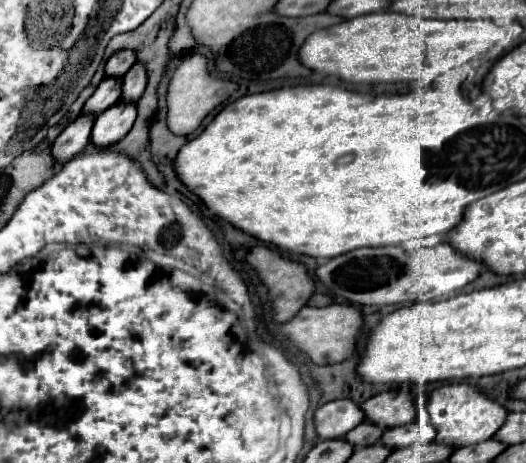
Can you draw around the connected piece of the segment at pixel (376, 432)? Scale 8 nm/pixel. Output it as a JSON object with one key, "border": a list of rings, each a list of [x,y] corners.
{"border":[[[362,422],[358,428],[350,430],[350,432],[344,436],[344,440],[350,442],[352,446],[370,446],[370,444],[374,444],[374,442],[380,440],[382,432],[384,432],[384,430],[382,430],[380,426],[370,424],[370,422]]]}

